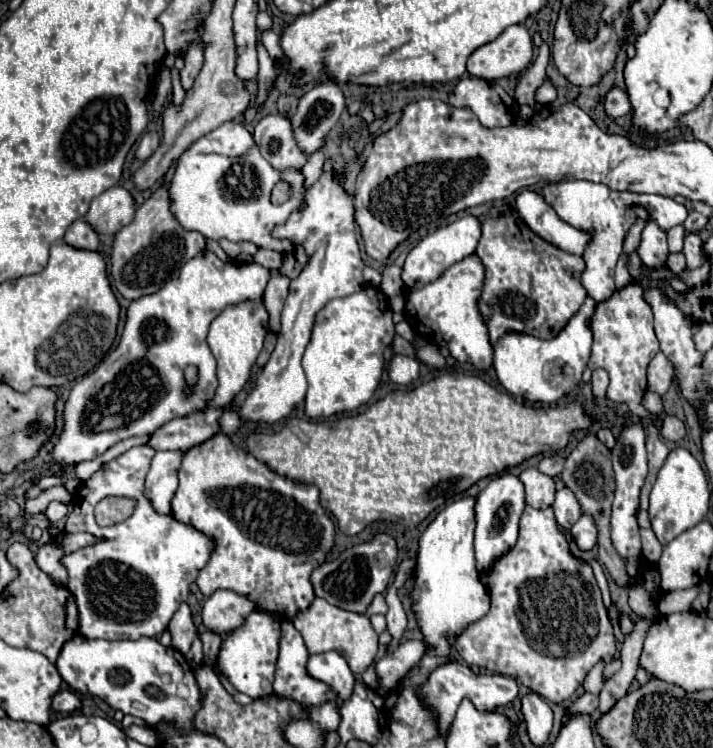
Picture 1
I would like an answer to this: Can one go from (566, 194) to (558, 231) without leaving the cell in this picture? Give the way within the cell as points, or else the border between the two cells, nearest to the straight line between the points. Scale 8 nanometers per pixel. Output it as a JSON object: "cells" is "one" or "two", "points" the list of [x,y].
{"cells":"two","points":[[540,193],[540,197],[544,198],[544,201],[551,206],[563,222],[577,230],[590,234],[590,240],[582,255]]}

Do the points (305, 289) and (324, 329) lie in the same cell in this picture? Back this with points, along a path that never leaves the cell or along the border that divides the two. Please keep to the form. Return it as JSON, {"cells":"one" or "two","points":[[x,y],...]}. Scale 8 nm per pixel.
{"cells":"two","points":[[303,406],[308,390],[308,380],[303,370],[302,359],[311,341],[316,315],[336,297],[345,297],[355,292],[360,292],[367,287]]}

